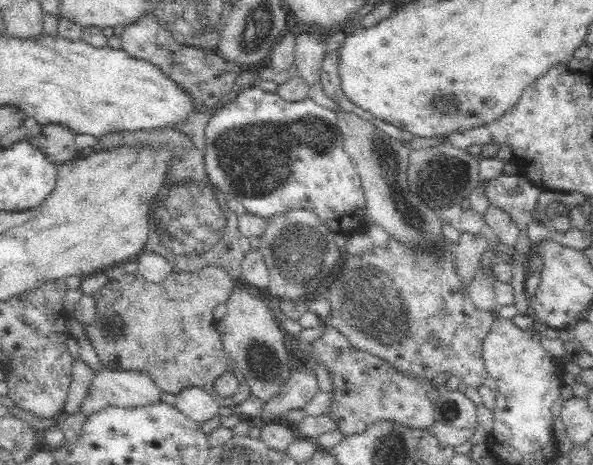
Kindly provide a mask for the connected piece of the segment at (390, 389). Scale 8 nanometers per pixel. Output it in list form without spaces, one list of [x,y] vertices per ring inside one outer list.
[[[325,321],[322,322],[320,328],[324,330],[322,337],[312,342],[312,347],[308,349],[308,357],[320,357],[314,361],[320,361],[324,367],[328,367],[332,379],[334,379],[334,403],[330,407],[330,411],[326,410],[326,414],[330,413],[330,418],[336,429],[346,435],[354,433],[362,433],[366,427],[372,425],[374,421],[397,421],[402,425],[411,427],[412,429],[422,430],[431,426],[435,419],[433,418],[433,402],[429,400],[426,392],[427,386],[418,383],[416,380],[402,376],[400,372],[396,371],[392,365],[386,360],[380,359],[364,350],[352,347],[343,336],[341,336],[336,329],[328,326]]]

